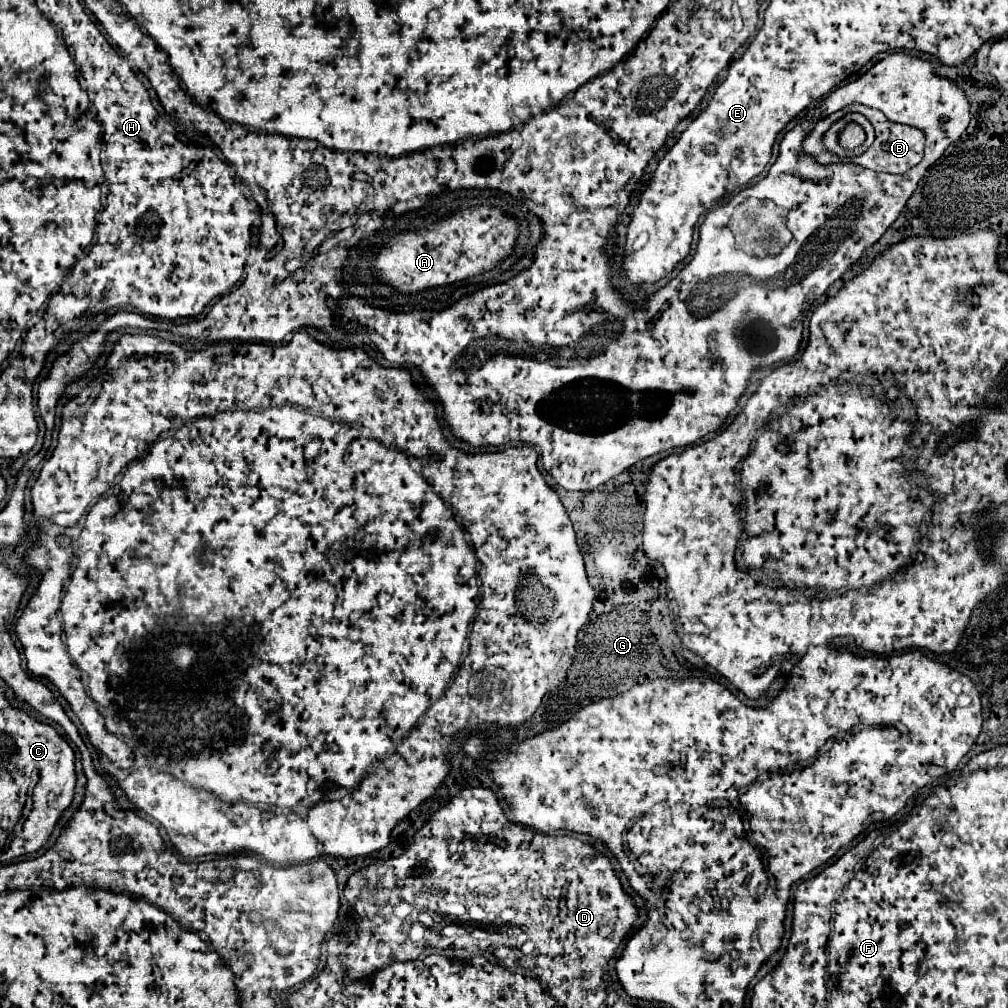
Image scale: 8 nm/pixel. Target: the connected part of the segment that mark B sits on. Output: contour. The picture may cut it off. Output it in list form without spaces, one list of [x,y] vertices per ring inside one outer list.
[[[853,105],[847,107],[845,113],[849,111],[857,111],[861,115],[865,115],[871,125],[875,127],[875,141],[873,145],[859,157],[853,157],[853,163],[871,169],[871,171],[879,171],[879,173],[905,173],[907,169],[911,169],[913,165],[917,165],[923,157],[923,145],[925,145],[925,135],[909,125],[899,125],[899,123],[891,123],[881,111],[871,109],[871,107],[863,107],[863,105]]]

